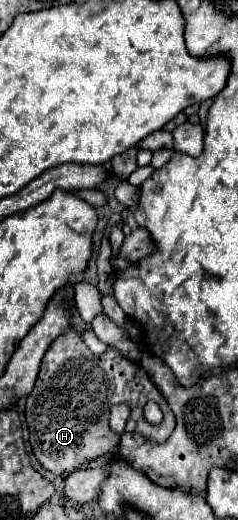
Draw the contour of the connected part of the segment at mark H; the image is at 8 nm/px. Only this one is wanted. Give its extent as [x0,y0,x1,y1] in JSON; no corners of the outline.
[26,301,176,479]

